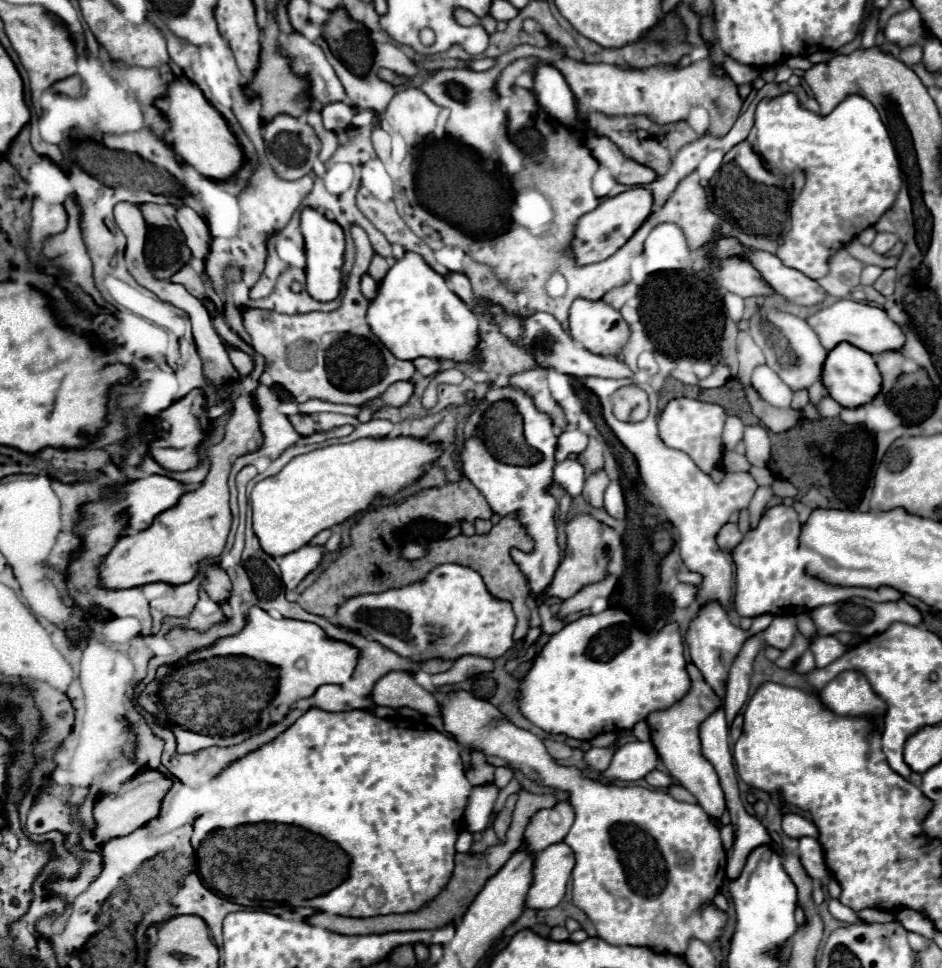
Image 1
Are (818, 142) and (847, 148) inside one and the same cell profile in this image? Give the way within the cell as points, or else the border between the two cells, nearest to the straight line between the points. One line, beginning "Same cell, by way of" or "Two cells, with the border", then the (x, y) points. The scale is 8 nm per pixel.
Same cell, by way of (832, 140)

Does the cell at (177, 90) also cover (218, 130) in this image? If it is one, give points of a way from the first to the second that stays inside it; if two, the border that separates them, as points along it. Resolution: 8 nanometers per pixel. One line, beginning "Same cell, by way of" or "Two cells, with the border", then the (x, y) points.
Same cell, by way of (182, 103)

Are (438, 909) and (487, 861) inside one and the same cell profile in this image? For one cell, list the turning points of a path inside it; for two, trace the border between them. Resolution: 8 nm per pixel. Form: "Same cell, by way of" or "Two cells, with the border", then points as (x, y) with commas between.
Same cell, by way of (466, 886)

